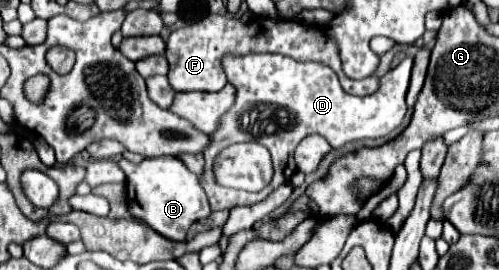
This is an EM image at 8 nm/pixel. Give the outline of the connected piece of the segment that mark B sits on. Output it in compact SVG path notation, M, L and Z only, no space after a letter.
M158 156L158 158L146 158L140 164L132 164L128 160L120 160L118 164L124 170L128 182L130 214L144 220L158 234L170 240L184 240L192 222L206 220L212 214L208 196L204 194L198 176L192 174L180 158Z

